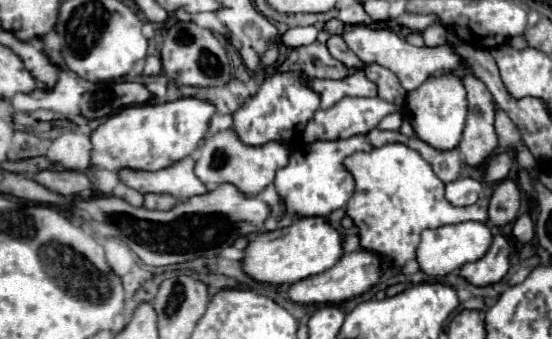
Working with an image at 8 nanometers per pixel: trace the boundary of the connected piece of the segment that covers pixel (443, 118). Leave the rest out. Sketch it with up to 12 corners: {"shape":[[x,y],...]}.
{"shape":[[458,76],[428,78],[408,92],[414,136],[454,150],[466,122]]}

